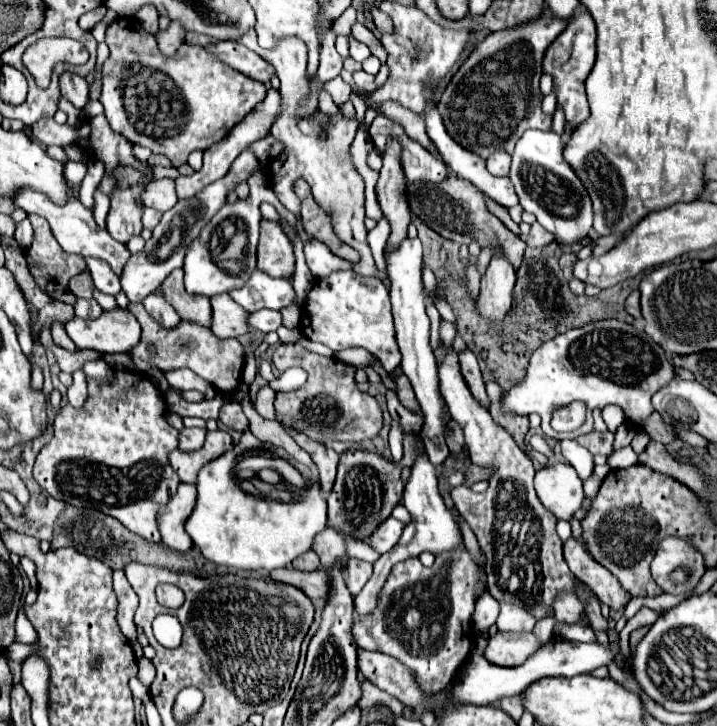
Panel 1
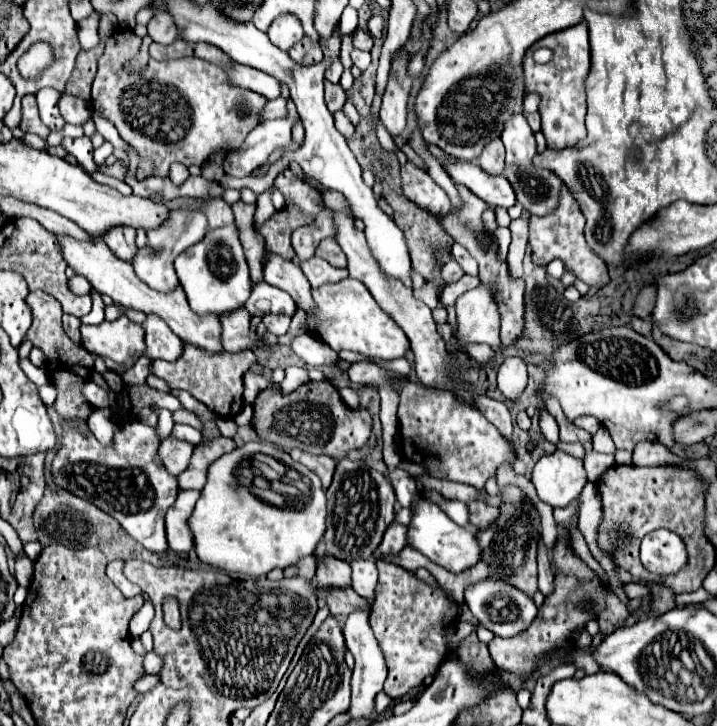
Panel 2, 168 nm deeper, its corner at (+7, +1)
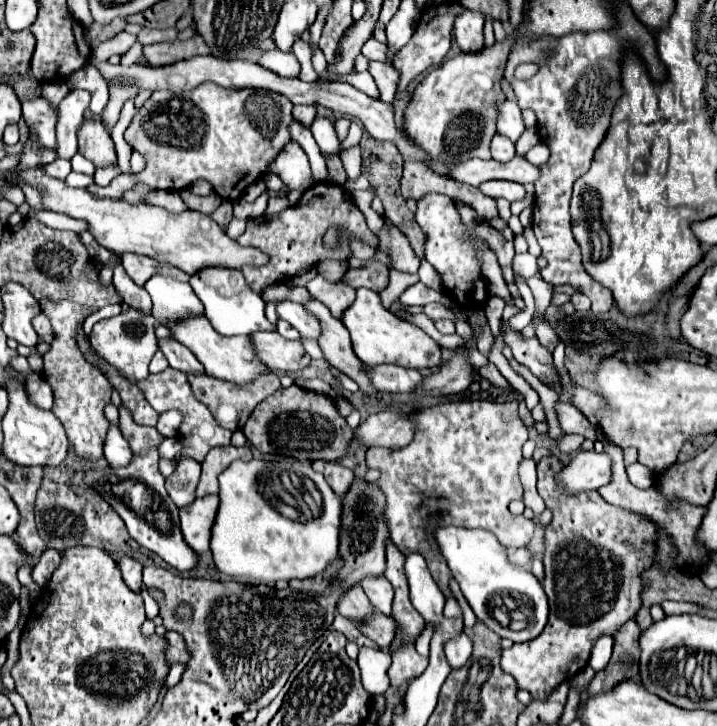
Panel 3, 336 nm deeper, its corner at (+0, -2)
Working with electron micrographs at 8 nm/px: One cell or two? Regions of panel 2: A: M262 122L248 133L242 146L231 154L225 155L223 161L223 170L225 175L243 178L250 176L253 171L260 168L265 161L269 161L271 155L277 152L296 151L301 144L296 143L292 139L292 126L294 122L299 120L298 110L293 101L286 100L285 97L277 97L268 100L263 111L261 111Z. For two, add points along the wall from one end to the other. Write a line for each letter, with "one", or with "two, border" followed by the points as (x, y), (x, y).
A: two, border (287, 101), (286, 113), (283, 117), (262, 121)

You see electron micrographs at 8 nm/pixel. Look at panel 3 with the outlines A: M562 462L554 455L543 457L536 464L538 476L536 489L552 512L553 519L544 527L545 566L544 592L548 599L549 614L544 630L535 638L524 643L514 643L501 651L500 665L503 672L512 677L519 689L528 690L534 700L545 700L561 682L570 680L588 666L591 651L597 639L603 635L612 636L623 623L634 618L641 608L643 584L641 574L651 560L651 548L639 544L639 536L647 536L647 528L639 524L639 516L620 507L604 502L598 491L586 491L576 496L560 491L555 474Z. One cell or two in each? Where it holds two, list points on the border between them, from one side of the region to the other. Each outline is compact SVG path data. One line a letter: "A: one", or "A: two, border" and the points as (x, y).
A: one

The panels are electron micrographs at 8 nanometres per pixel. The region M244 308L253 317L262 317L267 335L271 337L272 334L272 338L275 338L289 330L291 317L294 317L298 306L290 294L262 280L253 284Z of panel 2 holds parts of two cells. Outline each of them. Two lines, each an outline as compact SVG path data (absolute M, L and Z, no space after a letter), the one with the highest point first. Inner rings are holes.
M262 280L260 283L253 284L252 292L249 294L248 301L245 301L244 308L253 317L263 317L269 313L294 317L298 306L290 294Z
M269 313L262 317L262 323L266 326L267 335L275 338L279 335L284 335L290 326L291 317L284 314Z

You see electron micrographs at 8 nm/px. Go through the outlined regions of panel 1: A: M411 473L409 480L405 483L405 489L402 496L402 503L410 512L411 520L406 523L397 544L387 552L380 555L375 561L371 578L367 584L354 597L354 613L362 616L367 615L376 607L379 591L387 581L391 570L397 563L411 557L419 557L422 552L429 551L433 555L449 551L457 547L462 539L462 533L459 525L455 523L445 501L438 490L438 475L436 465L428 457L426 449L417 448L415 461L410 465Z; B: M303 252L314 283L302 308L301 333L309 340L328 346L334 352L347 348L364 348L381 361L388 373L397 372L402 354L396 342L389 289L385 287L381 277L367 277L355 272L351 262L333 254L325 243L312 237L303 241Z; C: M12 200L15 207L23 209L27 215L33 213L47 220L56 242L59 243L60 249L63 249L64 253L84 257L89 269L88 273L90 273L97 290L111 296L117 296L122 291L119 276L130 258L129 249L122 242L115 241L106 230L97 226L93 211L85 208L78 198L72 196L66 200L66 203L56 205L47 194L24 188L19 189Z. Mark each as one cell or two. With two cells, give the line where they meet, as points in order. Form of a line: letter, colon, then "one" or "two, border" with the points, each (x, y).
A: one
B: two, border (351, 269), (337, 269), (325, 276), (314, 279)
C: two, border (84, 257), (100, 257), (119, 275)

